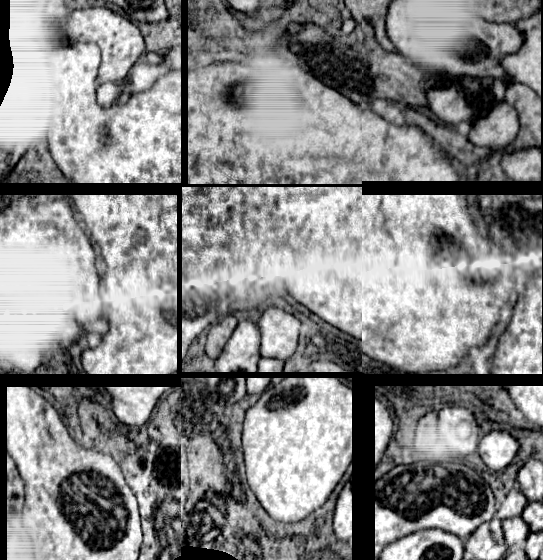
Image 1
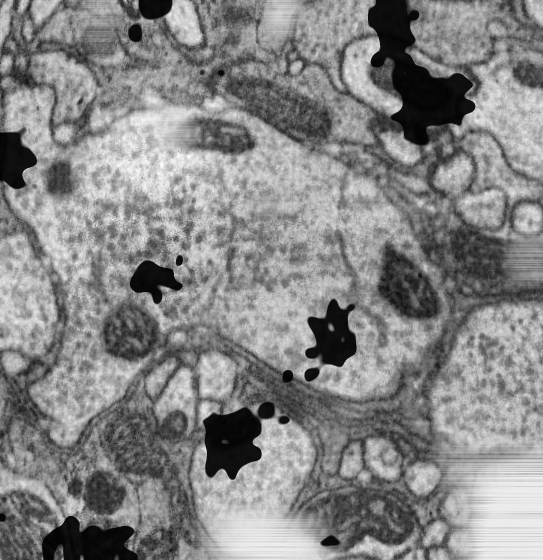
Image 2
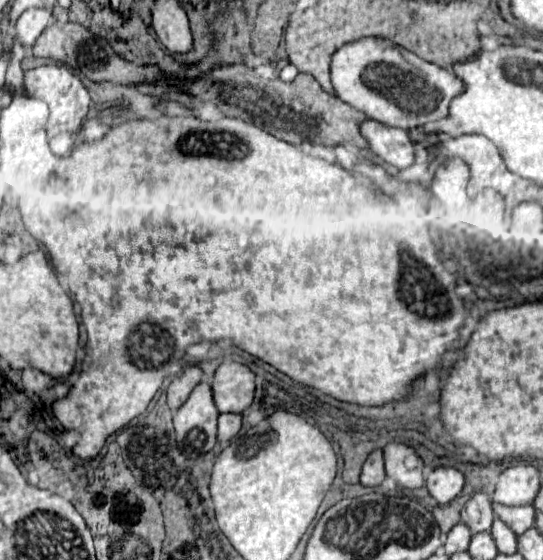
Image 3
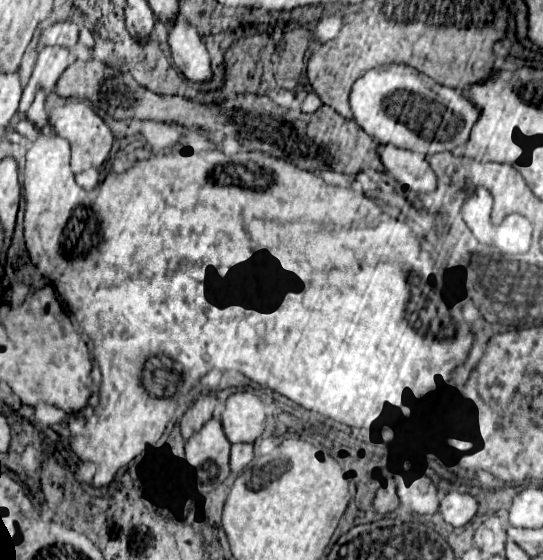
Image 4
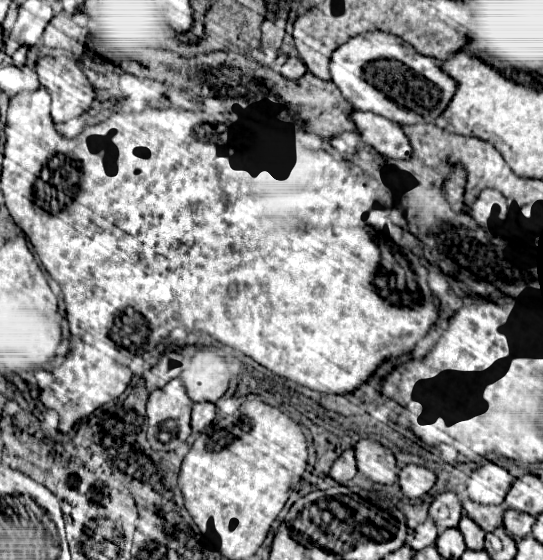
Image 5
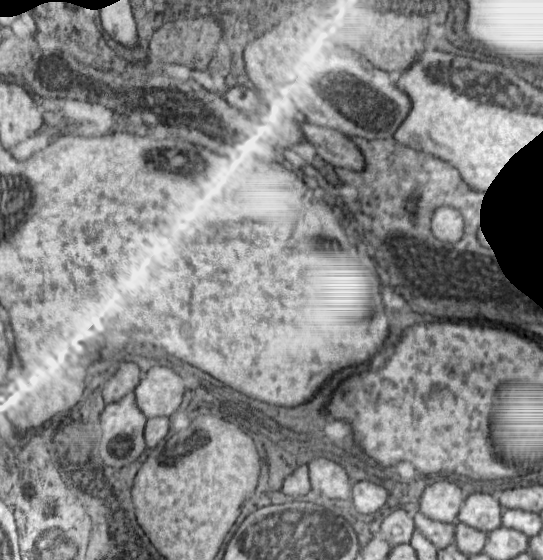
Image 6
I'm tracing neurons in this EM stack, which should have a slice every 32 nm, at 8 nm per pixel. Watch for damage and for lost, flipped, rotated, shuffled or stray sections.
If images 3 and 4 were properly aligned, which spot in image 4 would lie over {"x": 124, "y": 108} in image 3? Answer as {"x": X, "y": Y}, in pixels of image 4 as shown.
{"x": 148, "y": 143}

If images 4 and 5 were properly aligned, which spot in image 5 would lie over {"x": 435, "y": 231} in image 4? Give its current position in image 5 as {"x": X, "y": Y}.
{"x": 411, "y": 201}

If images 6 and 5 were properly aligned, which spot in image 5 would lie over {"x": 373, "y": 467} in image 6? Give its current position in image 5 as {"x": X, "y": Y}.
{"x": 417, "y": 451}

